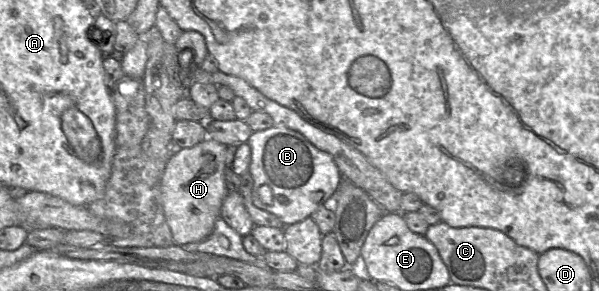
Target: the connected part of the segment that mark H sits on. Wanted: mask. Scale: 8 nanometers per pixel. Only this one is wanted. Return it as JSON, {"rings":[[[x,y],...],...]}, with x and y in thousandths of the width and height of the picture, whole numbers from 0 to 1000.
{"rings":[[[344,471],[324,505],[289,512],[269,619],[269,687],[290,835],[299,845],[334,832],[356,794],[381,663],[376,625],[379,498]]]}

